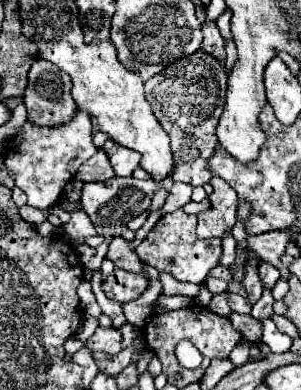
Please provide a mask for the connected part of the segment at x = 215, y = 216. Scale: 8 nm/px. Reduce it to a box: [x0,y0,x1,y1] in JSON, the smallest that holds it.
[196,178,238,239]

